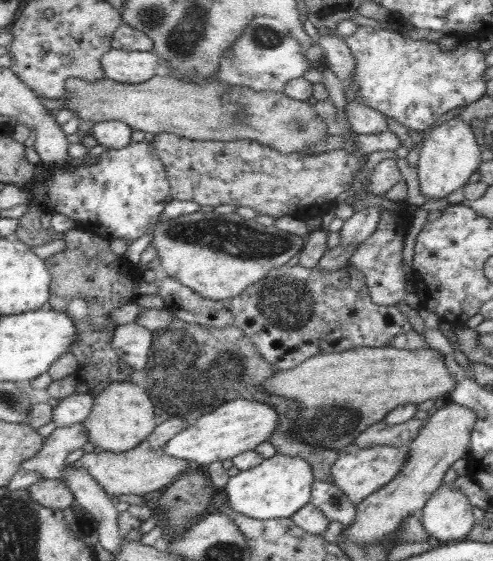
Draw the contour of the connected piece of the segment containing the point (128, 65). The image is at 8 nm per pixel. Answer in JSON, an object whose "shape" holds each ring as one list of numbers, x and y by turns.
{"shape":[[109,49,101,59,105,77,120,83,147,82,160,73,161,59,151,52,139,50]]}

